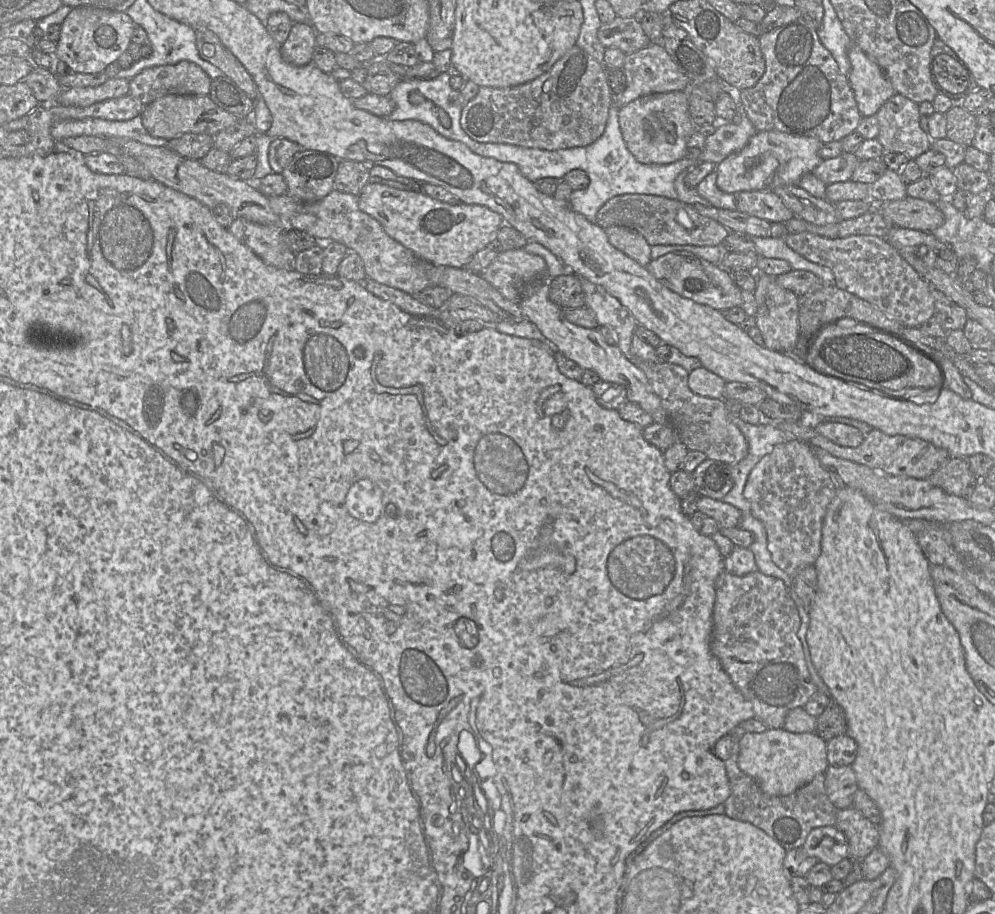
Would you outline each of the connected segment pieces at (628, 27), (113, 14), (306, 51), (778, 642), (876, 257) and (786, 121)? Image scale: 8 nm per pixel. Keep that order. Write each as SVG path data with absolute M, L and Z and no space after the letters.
M616 16L612 22L602 24L598 30L598 38L605 48L618 48L625 54L631 54L651 44L641 22L634 17Z
M80 6L72 8L60 26L54 57L65 62L75 73L96 74L103 72L127 50L135 24L125 12Z
M293 23L288 38L281 45L282 58L295 66L311 63L317 45L316 34L312 24Z
M759 570L743 576L723 571L716 580L710 648L735 687L753 707L754 718L768 728L783 728L787 713L803 707L818 688L812 681L798 637L800 616L785 583Z
M802 232L787 235L785 242L807 260L831 269L838 288L875 305L905 327L919 328L935 314L935 288L925 281L885 238L857 235L830 239Z
M800 17L759 37L765 73L751 88L740 92L748 118L758 132L779 131L814 137L823 144L840 141L854 132L862 115L848 77L841 73L815 29Z

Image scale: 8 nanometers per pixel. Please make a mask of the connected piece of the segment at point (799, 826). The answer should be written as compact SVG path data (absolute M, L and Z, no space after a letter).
M738 725L729 731L732 740L730 757L724 761L731 792L726 801L728 817L746 821L760 828L786 851L803 846L809 832L821 826L835 826L838 809L830 801L825 788L825 773L817 774L809 783L787 796L765 793L759 784L738 766L740 742L746 731Z

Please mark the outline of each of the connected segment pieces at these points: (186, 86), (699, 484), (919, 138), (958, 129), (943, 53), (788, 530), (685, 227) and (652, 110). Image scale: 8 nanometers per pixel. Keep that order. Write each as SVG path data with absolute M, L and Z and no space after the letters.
M180 61L144 69L130 80L128 94L145 107L166 95L208 95L210 83L198 65Z
M707 458L692 473L693 491L712 499L721 500L732 489L731 466Z
M896 93L881 106L875 116L879 124L877 139L885 153L900 153L914 160L931 149L932 140L920 127L919 104Z
M954 104L945 116L946 138L965 147L972 145L978 127L975 115L959 104Z
M938 38L931 51L931 74L938 92L955 103L978 89L965 63Z
M794 439L777 444L751 470L744 487L743 496L750 503L752 515L760 520L767 532L767 548L773 562L790 576L806 566L814 565L821 554L824 518L829 504L837 492L837 484L820 464L812 447Z
M622 194L609 199L598 211L597 224L604 229L623 226L640 233L650 246L695 245L717 246L723 244L730 233L717 221L701 215L693 205L663 196Z
M672 91L640 97L619 108L619 125L624 142L643 164L670 164L685 157L687 142L697 130L689 113L686 92Z

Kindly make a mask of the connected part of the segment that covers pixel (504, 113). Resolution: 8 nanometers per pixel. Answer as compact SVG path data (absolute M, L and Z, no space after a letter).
M575 45L550 70L532 81L507 88L480 87L477 95L464 106L460 124L470 138L482 143L505 143L545 150L585 147L604 133L613 102L605 66Z

